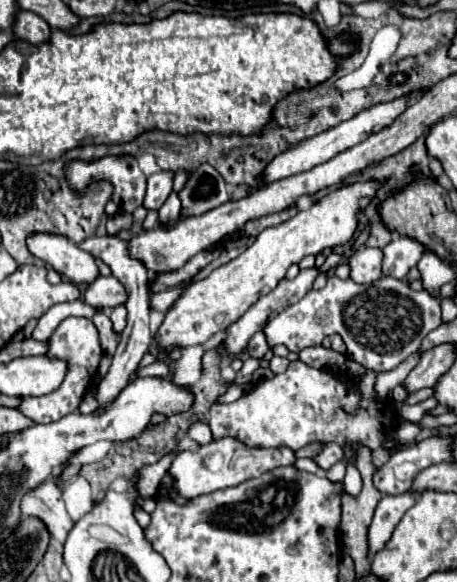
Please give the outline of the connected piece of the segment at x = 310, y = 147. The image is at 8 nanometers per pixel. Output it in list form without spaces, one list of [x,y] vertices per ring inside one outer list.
[[[398,97],[398,99],[388,101],[388,103],[378,103],[378,105],[370,107],[370,109],[366,109],[366,111],[358,113],[358,115],[352,117],[350,121],[344,121],[344,123],[340,123],[340,125],[336,125],[336,127],[332,127],[332,129],[328,129],[328,131],[324,131],[324,133],[312,137],[312,139],[306,139],[306,141],[298,143],[296,147],[292,147],[292,149],[280,153],[274,161],[268,163],[266,173],[264,173],[264,181],[266,181],[266,183],[272,183],[272,181],[278,181],[278,179],[282,179],[282,177],[290,177],[290,175],[304,173],[304,171],[312,169],[314,165],[326,163],[326,161],[332,159],[334,155],[338,155],[338,153],[342,153],[342,151],[346,151],[346,149],[350,149],[350,147],[362,143],[362,141],[368,139],[370,135],[374,135],[374,133],[386,129],[388,125],[392,125],[394,119],[406,111],[408,101],[410,101],[410,97]]]

